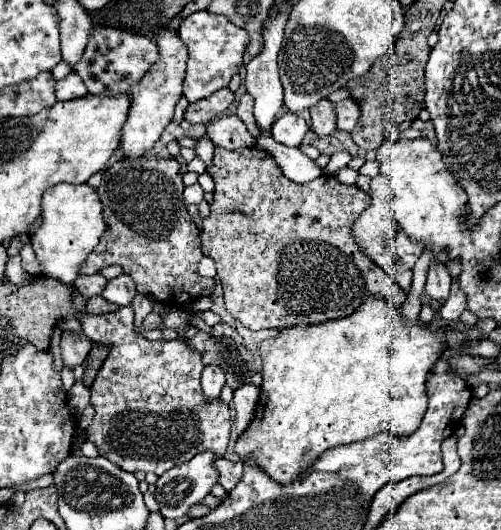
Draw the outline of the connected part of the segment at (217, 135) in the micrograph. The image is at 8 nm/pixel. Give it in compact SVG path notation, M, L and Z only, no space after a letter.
M226 115L210 121L210 125L206 127L206 135L216 147L224 147L230 151L254 145L252 135L236 115Z

